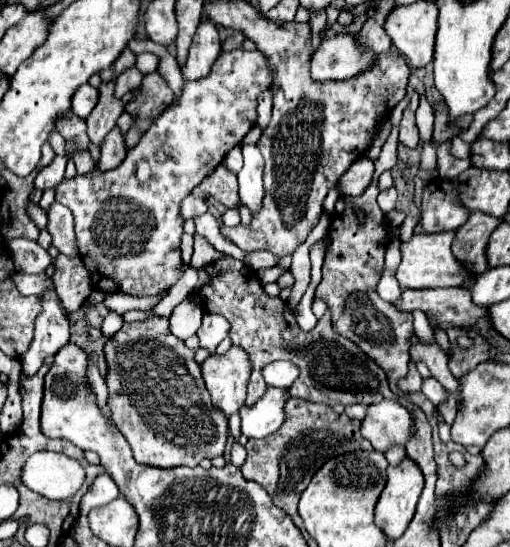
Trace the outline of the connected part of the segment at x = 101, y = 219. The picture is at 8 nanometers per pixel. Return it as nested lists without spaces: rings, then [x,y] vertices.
[[[232,50],[222,52],[212,66],[212,72],[196,82],[186,82],[176,104],[166,108],[140,138],[140,142],[128,150],[126,160],[108,172],[92,170],[84,176],[64,178],[56,186],[56,202],[68,206],[74,214],[78,250],[92,274],[92,284],[104,292],[124,292],[132,296],[156,296],[176,284],[182,276],[180,264],[180,236],[184,218],[180,214],[180,202],[192,188],[196,188],[210,172],[222,164],[224,154],[232,150],[256,124],[258,96],[272,84],[272,70],[268,70],[266,58],[258,52]]]

